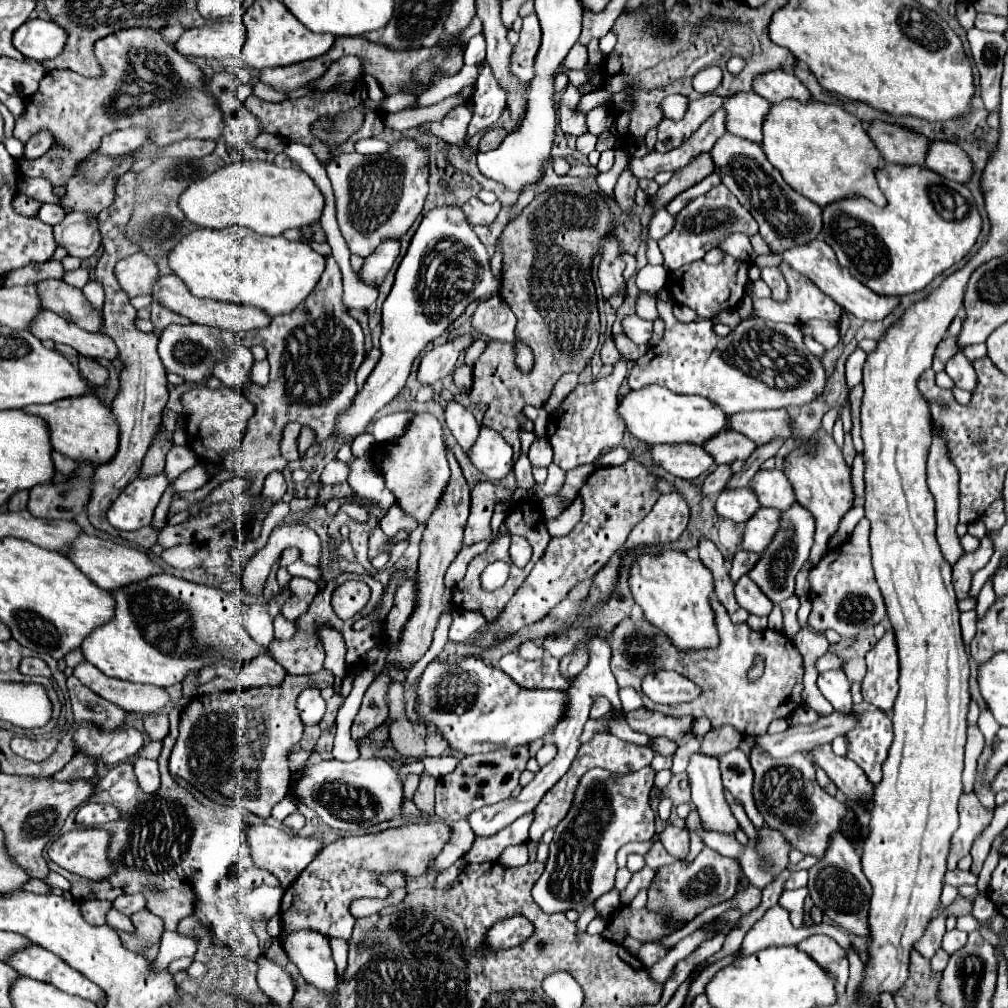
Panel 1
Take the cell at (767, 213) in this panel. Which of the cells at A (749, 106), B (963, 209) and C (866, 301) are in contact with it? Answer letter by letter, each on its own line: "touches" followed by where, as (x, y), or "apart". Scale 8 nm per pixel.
A: touches (743, 137)
B: touches (822, 223)
C: touches (800, 245)

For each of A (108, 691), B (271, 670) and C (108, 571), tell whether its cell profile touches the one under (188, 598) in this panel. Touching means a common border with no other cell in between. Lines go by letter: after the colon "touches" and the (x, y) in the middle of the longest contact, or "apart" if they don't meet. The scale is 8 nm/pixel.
A: touches (123, 679)
B: touches (253, 660)
C: touches (138, 582)

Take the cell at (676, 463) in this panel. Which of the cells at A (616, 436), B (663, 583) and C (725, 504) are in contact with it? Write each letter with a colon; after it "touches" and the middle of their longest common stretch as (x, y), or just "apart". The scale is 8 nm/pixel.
A: apart
B: apart
C: apart

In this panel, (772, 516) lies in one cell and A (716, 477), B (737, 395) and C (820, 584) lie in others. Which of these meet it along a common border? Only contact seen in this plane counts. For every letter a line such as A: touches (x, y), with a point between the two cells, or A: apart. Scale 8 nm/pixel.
A: apart
B: apart
C: apart

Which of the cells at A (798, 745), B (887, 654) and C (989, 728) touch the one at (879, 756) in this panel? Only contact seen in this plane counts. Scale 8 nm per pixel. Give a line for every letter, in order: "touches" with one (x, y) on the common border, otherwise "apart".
A: touches (852, 724)
B: touches (877, 708)
C: apart

